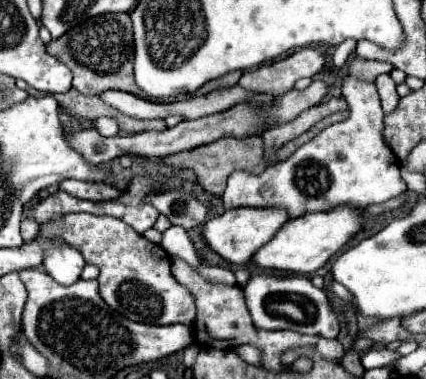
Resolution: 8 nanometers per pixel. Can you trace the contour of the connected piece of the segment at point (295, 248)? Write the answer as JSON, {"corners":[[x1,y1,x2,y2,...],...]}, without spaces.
{"corners":[[344,206,344,208,334,208,332,212,318,212,318,214,304,214,300,218,288,220,278,234,262,246,252,262,262,268,272,268,272,270,282,270,282,272,294,272,294,274,310,274,322,268,330,256,334,256,338,250,342,250,362,228,366,216,364,210]]}

